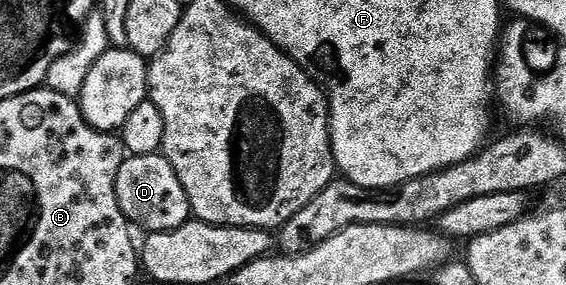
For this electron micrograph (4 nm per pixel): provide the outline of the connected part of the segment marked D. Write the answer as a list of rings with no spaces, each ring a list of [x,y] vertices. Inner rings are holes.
[[[150,153],[140,157],[128,156],[117,171],[117,203],[132,226],[140,225],[147,233],[173,231],[187,221],[192,220],[191,204],[177,179],[177,171],[159,153]]]

